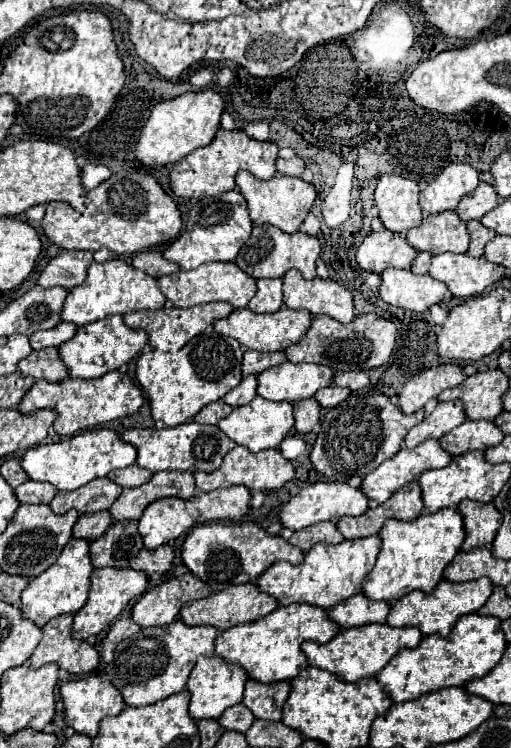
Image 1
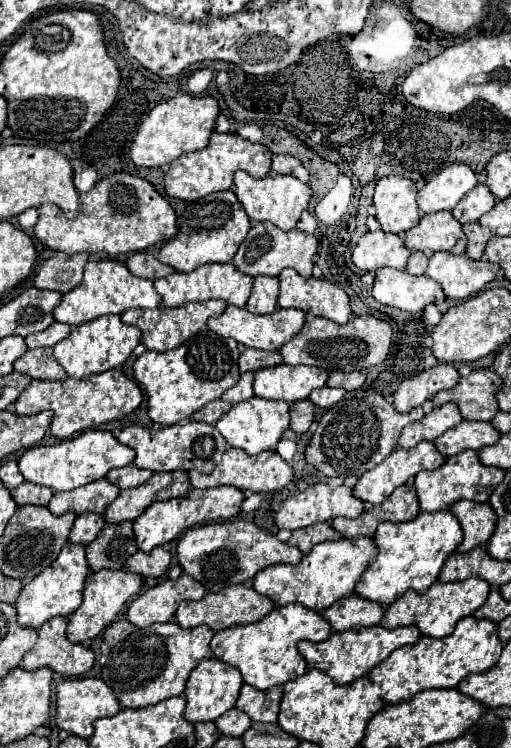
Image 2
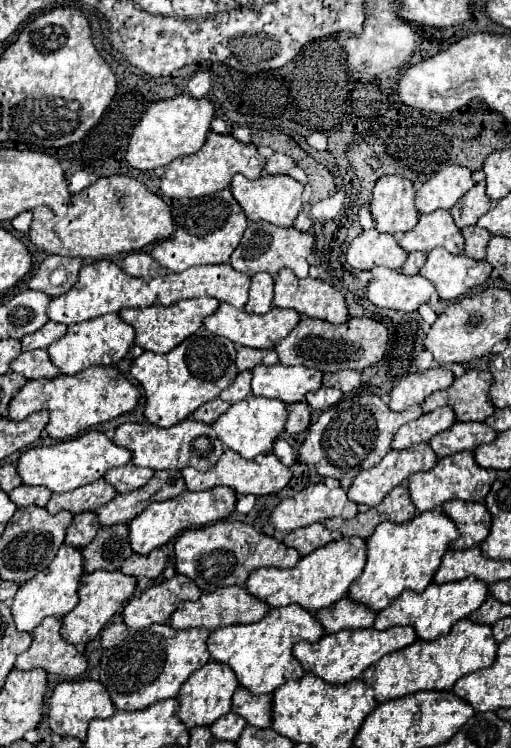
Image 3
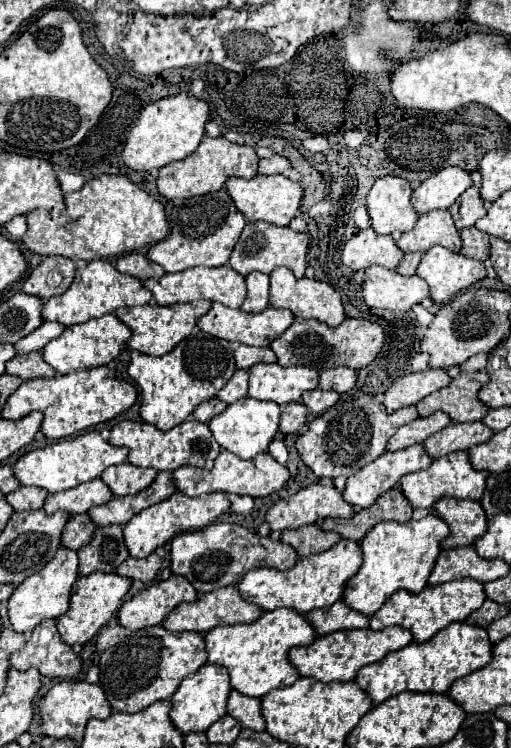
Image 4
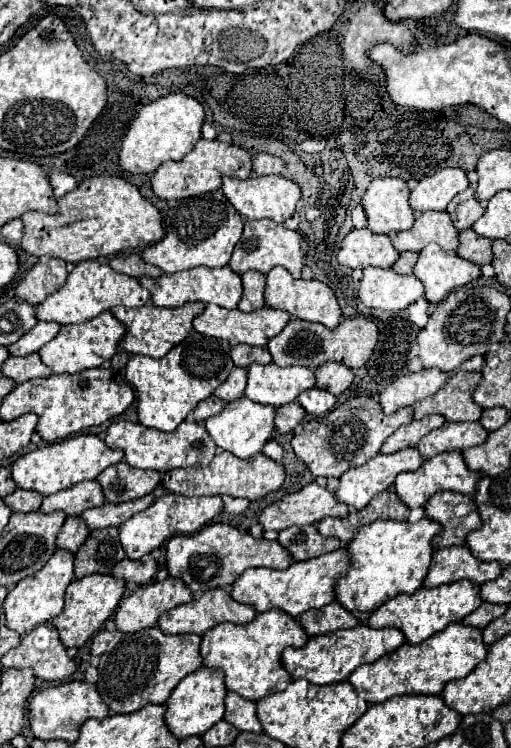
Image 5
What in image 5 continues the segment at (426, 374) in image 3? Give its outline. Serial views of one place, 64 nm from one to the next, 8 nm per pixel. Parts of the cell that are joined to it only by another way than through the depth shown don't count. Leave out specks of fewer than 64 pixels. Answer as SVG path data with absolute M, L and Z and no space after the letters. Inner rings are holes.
M438 368L432 370L420 370L416 374L406 374L394 380L386 386L386 390L380 394L380 404L384 408L384 414L392 416L398 408L412 406L418 400L432 396L448 382L448 374L440 372Z

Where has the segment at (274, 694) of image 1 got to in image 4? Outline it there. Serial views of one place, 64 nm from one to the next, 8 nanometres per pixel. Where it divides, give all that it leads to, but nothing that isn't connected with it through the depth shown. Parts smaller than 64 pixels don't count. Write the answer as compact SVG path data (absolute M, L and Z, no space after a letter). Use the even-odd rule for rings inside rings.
M232 690L230 698L228 698L228 714L246 728L252 728L258 732L266 730L264 716L260 712L260 700L252 700L252 698Z

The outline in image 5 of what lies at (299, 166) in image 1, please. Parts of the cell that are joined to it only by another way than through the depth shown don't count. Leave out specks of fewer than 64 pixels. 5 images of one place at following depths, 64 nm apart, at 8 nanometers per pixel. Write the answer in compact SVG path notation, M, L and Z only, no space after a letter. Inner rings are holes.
M254 154L252 162L254 162L252 168L254 174L282 174L284 170L284 162L280 162L272 154Z

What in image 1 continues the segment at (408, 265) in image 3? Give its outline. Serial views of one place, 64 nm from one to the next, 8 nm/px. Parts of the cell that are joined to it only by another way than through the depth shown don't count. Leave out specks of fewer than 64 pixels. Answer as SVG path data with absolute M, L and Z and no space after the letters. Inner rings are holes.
M418 252L414 264L412 264L412 272L414 274L428 274L430 270L430 262L432 262L432 254L430 252Z

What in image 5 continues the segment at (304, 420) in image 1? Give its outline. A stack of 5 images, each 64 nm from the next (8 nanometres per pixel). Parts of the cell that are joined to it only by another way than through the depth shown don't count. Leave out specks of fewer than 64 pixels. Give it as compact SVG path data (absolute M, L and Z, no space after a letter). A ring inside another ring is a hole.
M292 402L292 404L286 404L286 406L280 406L276 408L276 428L282 432L282 434L288 434L292 432L296 426L302 424L306 412L304 408L300 408L298 402Z

